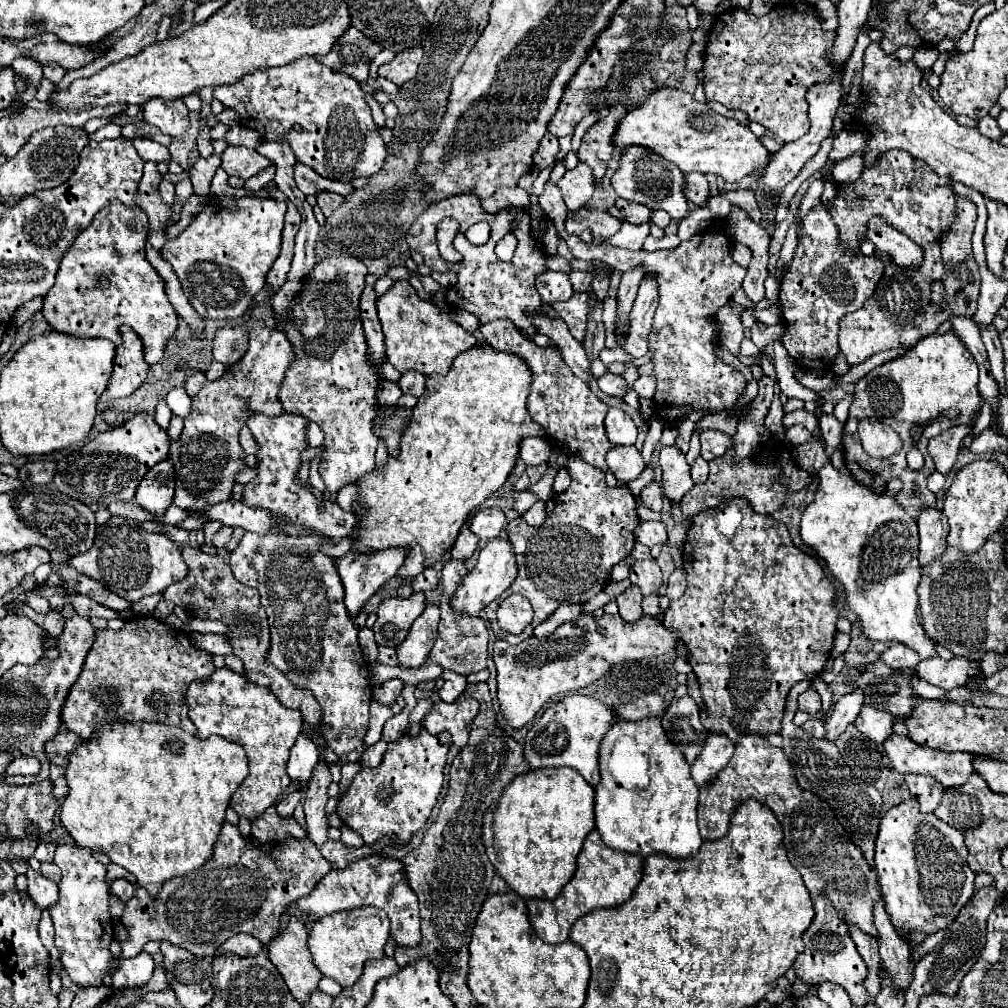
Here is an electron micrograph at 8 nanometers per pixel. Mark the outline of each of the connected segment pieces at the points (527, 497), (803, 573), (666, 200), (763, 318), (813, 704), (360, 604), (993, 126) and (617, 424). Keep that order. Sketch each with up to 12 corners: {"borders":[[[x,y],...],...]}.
{"borders":[[[515,491],[513,509],[519,515],[537,501],[531,491]],[[743,499],[691,519],[687,645],[707,731],[779,733],[823,671],[833,583]],[[627,149],[611,185],[623,199],[687,217],[685,175]],[[780,307],[755,310],[765,326],[784,325]],[[811,687],[799,695],[799,709],[809,715],[821,711],[821,697]],[[405,549],[339,561],[345,605],[353,619],[405,561]],[[993,117],[977,123],[981,135],[997,141],[1003,133]],[[609,409],[611,445],[635,445],[637,427],[623,409]]]}

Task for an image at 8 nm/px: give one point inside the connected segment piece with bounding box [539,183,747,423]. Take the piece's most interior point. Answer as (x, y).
(695, 279)

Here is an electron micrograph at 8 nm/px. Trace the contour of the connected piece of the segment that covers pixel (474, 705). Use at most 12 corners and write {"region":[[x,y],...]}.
{"region":[[469,695],[455,703],[435,701],[421,725],[447,731],[463,749],[479,703]]}

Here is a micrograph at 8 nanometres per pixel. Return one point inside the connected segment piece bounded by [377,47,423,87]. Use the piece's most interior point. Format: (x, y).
(403, 68)

